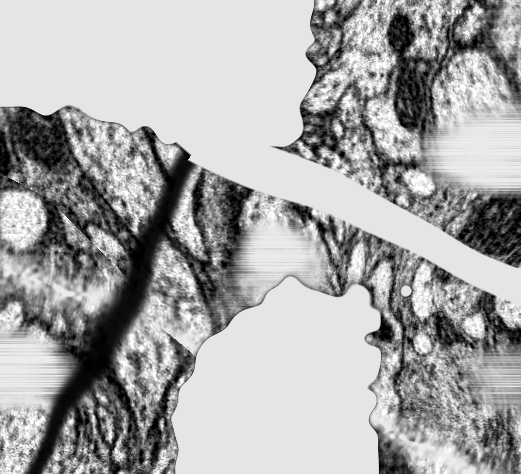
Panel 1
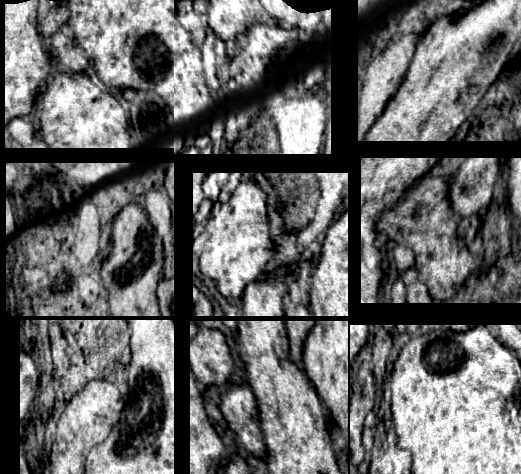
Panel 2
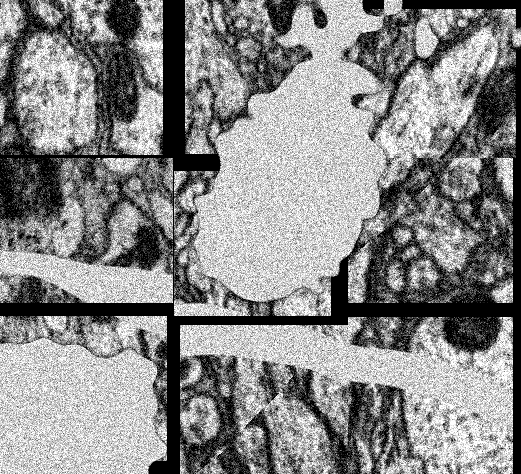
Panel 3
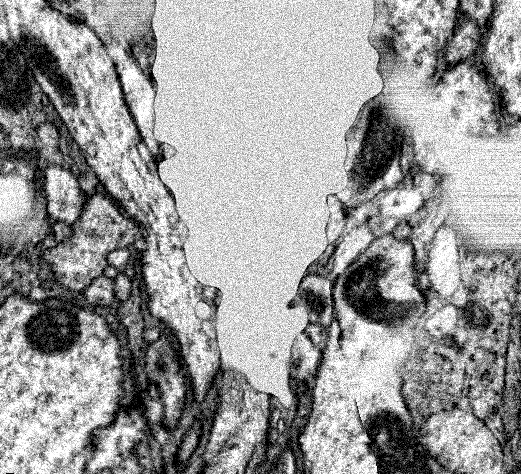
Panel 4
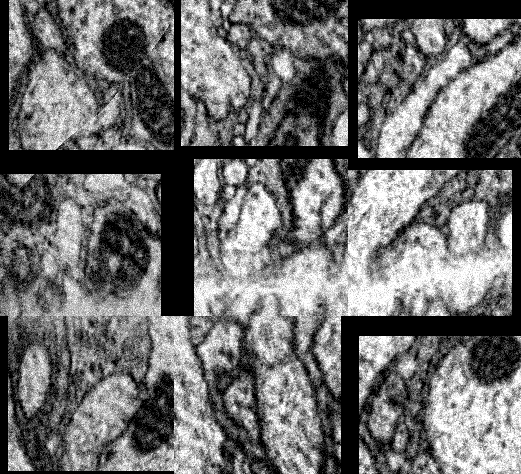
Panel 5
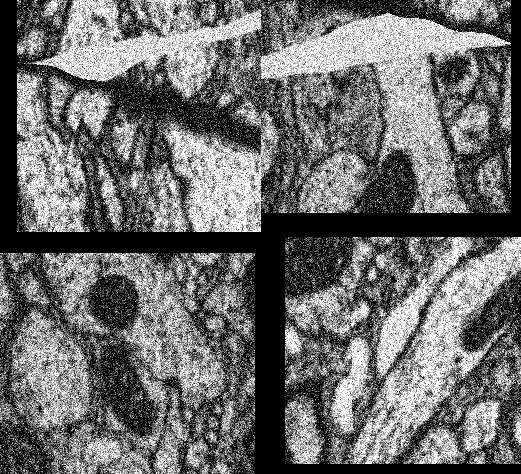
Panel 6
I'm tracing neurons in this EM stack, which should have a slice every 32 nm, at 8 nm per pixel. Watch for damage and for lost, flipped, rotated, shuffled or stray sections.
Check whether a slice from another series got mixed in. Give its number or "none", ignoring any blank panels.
none

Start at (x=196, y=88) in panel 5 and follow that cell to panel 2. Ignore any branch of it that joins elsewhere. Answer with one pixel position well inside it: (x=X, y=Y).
(x=124, y=2)

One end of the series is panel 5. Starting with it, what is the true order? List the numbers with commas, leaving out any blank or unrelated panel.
5, 6, 4, 2, 3, 1

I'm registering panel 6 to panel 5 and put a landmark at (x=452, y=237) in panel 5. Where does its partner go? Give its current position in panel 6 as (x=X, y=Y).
(x=465, y=438)

